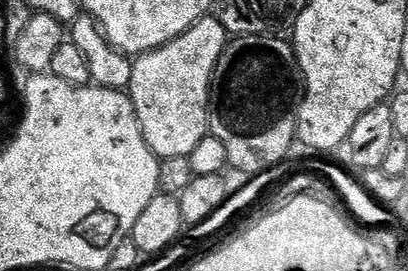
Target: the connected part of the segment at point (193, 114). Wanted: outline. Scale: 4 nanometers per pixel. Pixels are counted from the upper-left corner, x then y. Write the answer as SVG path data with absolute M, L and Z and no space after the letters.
M217 16L199 19L188 31L133 58L128 96L144 139L157 157L189 157L200 139L210 133L210 88L228 34Z

